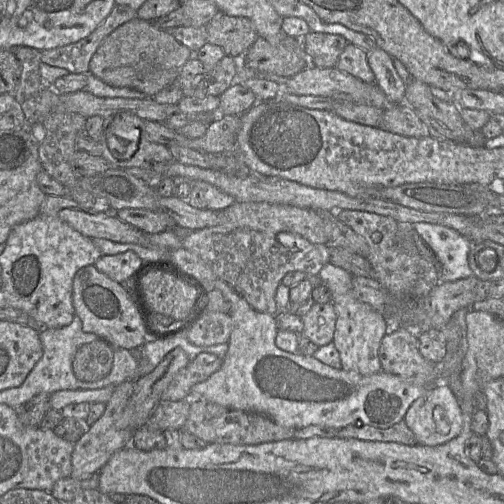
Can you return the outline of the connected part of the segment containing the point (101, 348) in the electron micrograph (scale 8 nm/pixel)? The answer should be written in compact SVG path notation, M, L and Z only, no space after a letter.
M104 339L81 345L75 353L72 368L77 379L83 382L102 380L114 363L114 347Z

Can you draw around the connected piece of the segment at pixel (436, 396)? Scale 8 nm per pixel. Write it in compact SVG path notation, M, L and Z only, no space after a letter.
M446 383L431 386L408 408L403 421L415 435L419 445L438 446L456 438L463 429L460 402Z

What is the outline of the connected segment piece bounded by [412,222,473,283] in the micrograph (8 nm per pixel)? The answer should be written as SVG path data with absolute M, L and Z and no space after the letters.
M412 223L424 243L435 254L438 264L438 282L453 282L473 275L468 265L471 241L457 231L438 224Z

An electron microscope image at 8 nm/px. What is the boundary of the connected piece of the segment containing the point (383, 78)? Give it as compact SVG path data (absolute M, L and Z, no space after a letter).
M375 46L367 52L368 64L375 75L374 83L393 104L404 102L406 83L398 75L392 57Z

